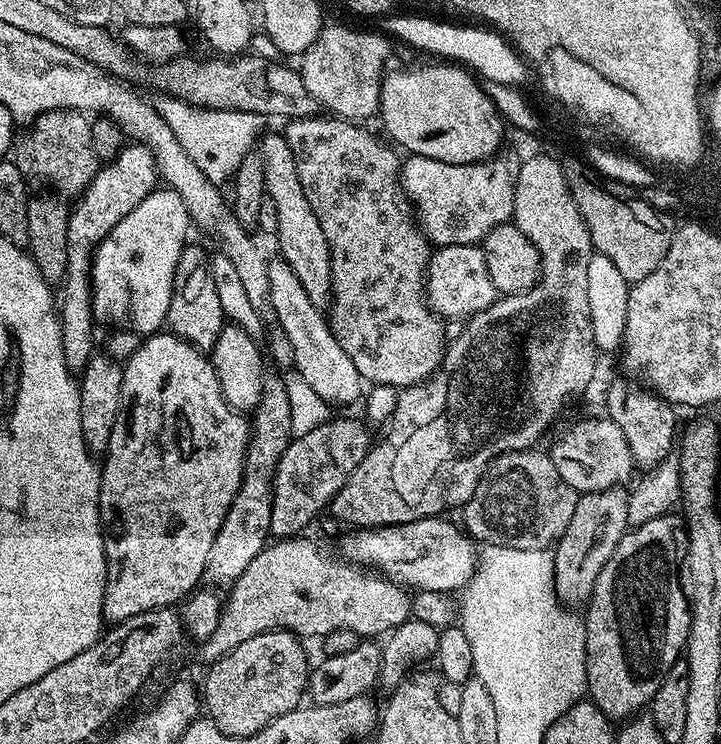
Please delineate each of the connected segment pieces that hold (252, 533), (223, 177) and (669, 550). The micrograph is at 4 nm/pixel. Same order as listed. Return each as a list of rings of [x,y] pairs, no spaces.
[[[269,379],[264,386],[262,402],[256,408],[250,420],[250,439],[248,453],[244,459],[242,482],[238,486],[238,494],[218,530],[218,538],[214,538],[214,546],[210,546],[210,558],[206,558],[205,577],[212,580],[236,580],[258,558],[258,554],[266,546],[271,533],[272,480],[283,452],[294,437],[290,426],[290,402],[286,398],[283,379]]]
[[[165,92],[159,95],[152,102],[158,114],[165,119],[167,126],[174,133],[174,138],[178,139],[186,154],[197,163],[202,174],[217,186],[222,186],[226,180],[231,181],[235,177],[238,166],[242,164],[242,158],[253,151],[265,131],[265,124],[268,124],[267,119],[256,112],[229,108],[200,108]]]
[[[672,514],[659,516],[645,524],[635,525],[631,530],[625,532],[624,537],[618,542],[614,554],[610,554],[610,562],[606,562],[606,566],[602,566],[602,574],[598,574],[598,582],[594,582],[592,596],[588,599],[586,605],[588,613],[583,613],[582,616],[584,633],[586,634],[587,695],[592,703],[598,706],[598,710],[602,710],[602,714],[607,716],[609,721],[612,722],[623,722],[637,714],[643,713],[651,705],[658,686],[662,686],[662,678],[665,672],[668,672],[670,666],[681,659],[688,642],[690,609],[688,607],[686,588],[682,583],[682,524],[679,519],[676,521],[674,517],[675,515]]]

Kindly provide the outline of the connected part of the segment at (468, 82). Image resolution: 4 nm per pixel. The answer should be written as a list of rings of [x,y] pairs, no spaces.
[[[432,62],[436,64],[424,64],[421,68],[400,68],[397,72],[389,71],[380,82],[380,107],[378,109],[378,120],[384,123],[384,128],[388,131],[387,139],[395,142],[401,149],[405,148],[405,153],[413,156],[425,156],[434,158],[438,162],[450,162],[451,164],[477,164],[479,160],[491,160],[497,152],[501,151],[504,140],[505,121],[502,119],[499,110],[494,102],[485,94],[481,81],[477,79],[471,71],[457,66],[452,62]]]

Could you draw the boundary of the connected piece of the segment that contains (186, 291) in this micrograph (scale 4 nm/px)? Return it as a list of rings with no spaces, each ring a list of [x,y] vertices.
[[[193,242],[185,243],[176,267],[176,284],[172,288],[170,310],[166,321],[173,336],[181,336],[188,344],[195,344],[201,352],[211,353],[218,334],[224,329],[226,317],[222,302],[218,302],[218,290],[214,290],[214,274],[209,253],[204,253]]]

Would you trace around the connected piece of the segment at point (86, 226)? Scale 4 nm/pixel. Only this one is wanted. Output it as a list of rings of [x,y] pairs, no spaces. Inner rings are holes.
[[[139,142],[125,143],[115,158],[107,161],[94,174],[90,186],[71,205],[68,213],[68,241],[66,242],[66,274],[62,281],[64,293],[58,296],[58,315],[62,330],[62,350],[66,354],[66,366],[82,370],[94,354],[92,348],[92,259],[96,248],[142,202],[156,191],[158,173],[156,160],[150,149]]]

